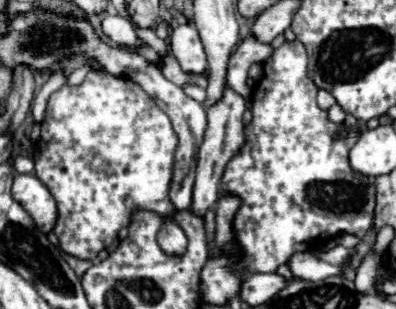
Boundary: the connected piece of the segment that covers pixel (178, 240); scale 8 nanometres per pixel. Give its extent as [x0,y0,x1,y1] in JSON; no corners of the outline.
[158,221,188,255]

